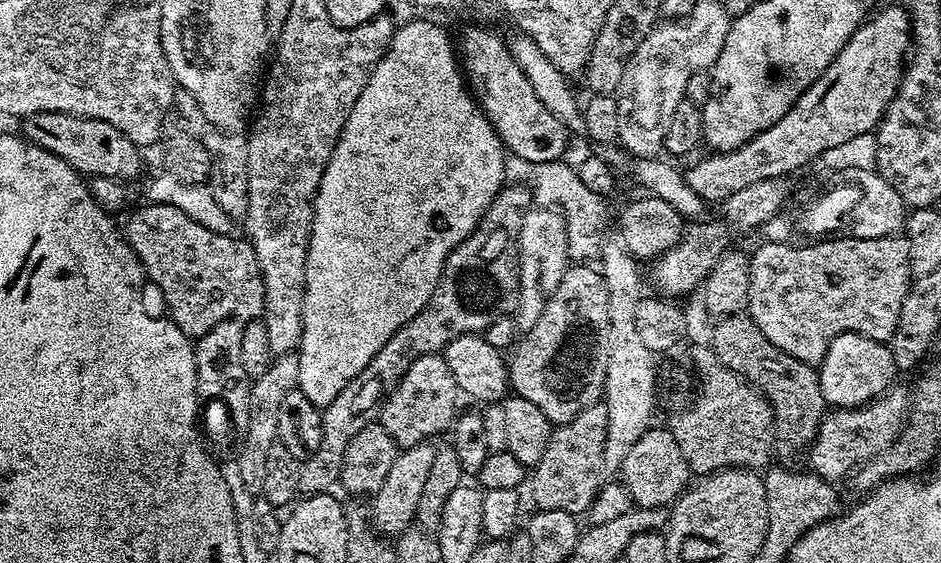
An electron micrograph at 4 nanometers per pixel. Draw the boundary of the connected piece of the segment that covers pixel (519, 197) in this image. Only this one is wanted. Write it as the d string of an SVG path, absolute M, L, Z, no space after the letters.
M506 186L499 189L492 198L489 206L477 221L475 228L465 237L452 252L448 252L443 259L443 264L464 264L464 272L492 272L492 276L504 276L504 292L508 292L508 300L504 300L504 310L508 316L516 312L520 300L520 286L518 276L512 268L503 261L510 252L500 245L498 237L510 230L510 218L521 219L526 211L533 205L533 195L526 188Z

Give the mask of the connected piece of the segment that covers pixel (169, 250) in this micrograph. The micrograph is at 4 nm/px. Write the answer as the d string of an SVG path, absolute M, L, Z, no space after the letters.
M145 203L144 208L137 207L128 225L124 228L122 243L132 257L132 268L140 271L144 280L149 280L156 287L156 296L160 299L163 319L167 320L176 333L185 338L199 335L216 320L229 311L231 304L236 308L255 309L258 304L259 284L256 270L247 255L244 256L219 232L206 230L178 210L178 206L169 204Z

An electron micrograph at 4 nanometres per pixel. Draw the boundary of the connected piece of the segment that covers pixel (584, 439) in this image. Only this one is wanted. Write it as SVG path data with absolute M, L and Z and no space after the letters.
M599 415L584 416L578 422L568 424L553 435L550 446L546 450L546 458L542 466L531 477L532 504L536 507L535 515L566 516L577 518L587 510L588 504L593 503L592 491L594 490L595 471L598 470L599 454L603 448L603 422Z

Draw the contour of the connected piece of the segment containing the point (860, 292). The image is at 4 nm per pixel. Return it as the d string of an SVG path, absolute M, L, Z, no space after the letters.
M828 238L823 242L825 244L816 244L820 242L808 242L812 244L804 244L799 248L795 242L787 242L784 244L768 244L764 246L757 256L753 255L749 262L749 286L750 296L748 309L746 311L746 320L750 327L758 334L758 338L764 346L774 354L778 354L778 358L782 358L786 362L790 362L806 370L811 376L819 377L827 372L828 364L832 361L832 355L838 345L843 340L869 340L875 344L885 346L891 345L895 341L898 330L902 326L902 318L906 314L906 306L910 302L910 298L918 290L921 282L920 267L916 262L916 249L911 243L900 243L898 241L874 241L859 240L848 238L848 240L836 240L840 238Z

